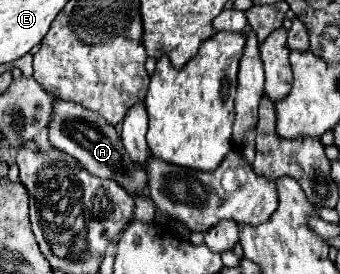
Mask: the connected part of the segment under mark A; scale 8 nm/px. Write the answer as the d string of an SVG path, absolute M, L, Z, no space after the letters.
M57 102L55 116L49 124L49 140L55 148L77 158L77 162L83 168L87 168L91 174L95 174L99 178L115 180L131 196L139 196L139 192L147 188L145 168L139 168L137 164L131 164L131 160L127 160L127 150L123 148L123 140L117 134L115 126L107 124L107 120L103 120L103 116L91 112L89 108L83 108L75 102Z

